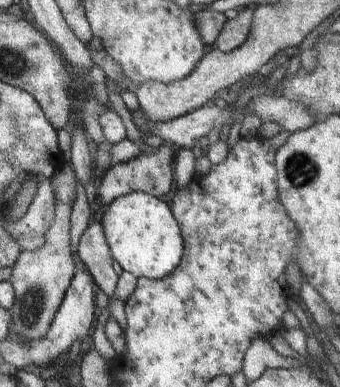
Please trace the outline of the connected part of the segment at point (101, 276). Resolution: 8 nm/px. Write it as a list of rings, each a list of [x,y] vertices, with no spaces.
[[[92,221],[79,244],[79,257],[94,283],[110,298],[114,296],[119,276],[112,269],[114,260],[101,221]]]

